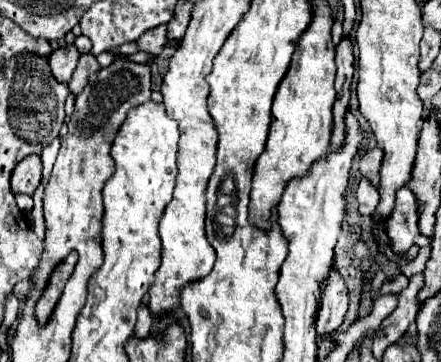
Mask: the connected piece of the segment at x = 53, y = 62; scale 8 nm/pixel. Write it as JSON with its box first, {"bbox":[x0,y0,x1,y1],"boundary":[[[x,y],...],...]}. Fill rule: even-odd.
{"bbox":[48,44,80,84],"boundary":[[[66,44],[56,48],[50,56],[48,56],[48,66],[52,68],[52,76],[60,82],[60,84],[68,84],[72,78],[72,72],[76,68],[76,62],[80,58],[80,52],[76,50],[74,44]]]}

